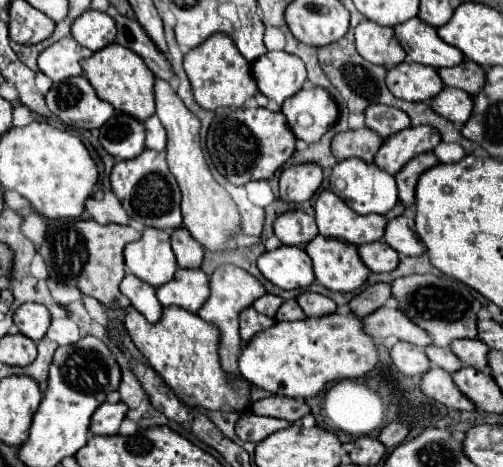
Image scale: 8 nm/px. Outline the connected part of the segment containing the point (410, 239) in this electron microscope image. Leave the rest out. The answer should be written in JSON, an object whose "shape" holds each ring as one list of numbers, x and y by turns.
{"shape":[[398,216,388,222,386,226,386,242,392,244,392,248,406,256,422,256,426,252,426,246,416,234,414,220,408,216]]}

